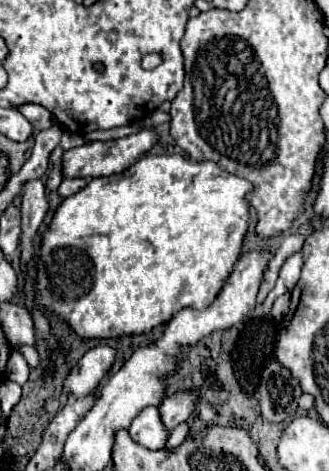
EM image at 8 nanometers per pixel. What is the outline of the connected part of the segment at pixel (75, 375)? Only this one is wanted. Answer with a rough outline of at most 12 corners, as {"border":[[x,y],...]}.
{"border":[[92,347],[66,377],[86,397],[116,363],[118,349]]}

